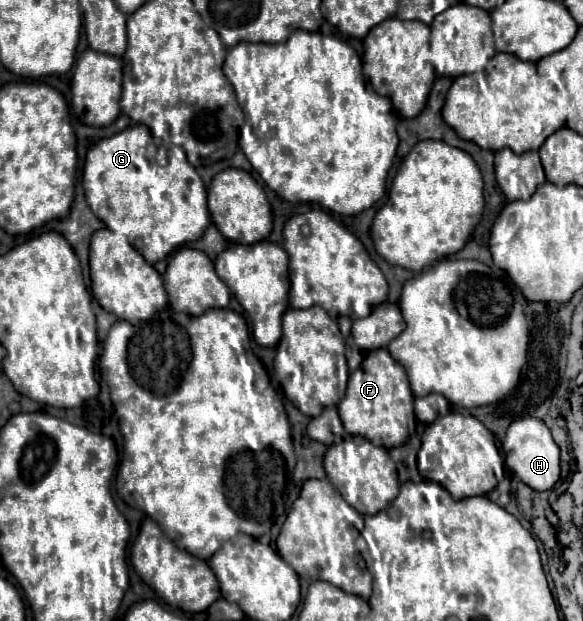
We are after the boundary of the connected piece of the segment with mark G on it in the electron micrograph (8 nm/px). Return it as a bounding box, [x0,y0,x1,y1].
[82,124,210,270]

